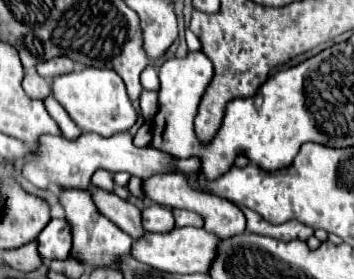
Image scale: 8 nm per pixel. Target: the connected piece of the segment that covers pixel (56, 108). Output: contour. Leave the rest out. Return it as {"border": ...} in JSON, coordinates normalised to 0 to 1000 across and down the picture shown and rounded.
{"border":[[[133,348],[133,362],[121,362],[121,369],[127,369],[127,384],[133,384],[133,405],[155,427],[155,441],[167,448],[167,462],[172,462],[178,484],[189,484],[195,498],[206,498],[212,484],[218,484],[218,491],[229,484],[229,462],[201,434],[201,419],[195,419],[189,398],[167,376],[167,362],[155,362],[150,348]]]}

